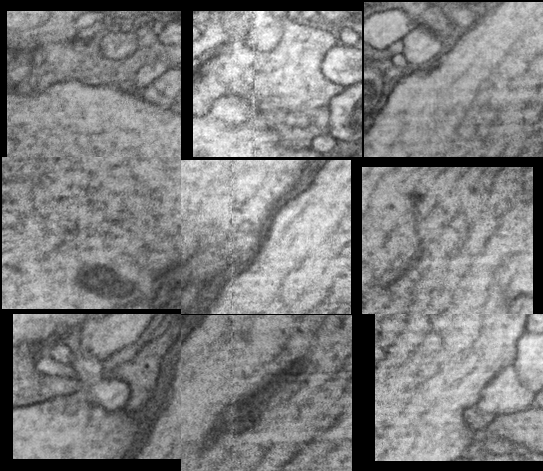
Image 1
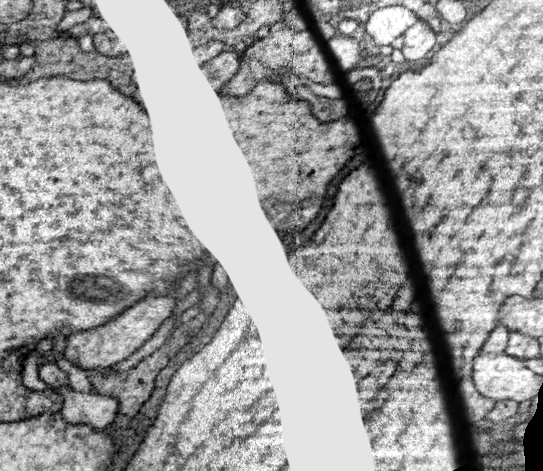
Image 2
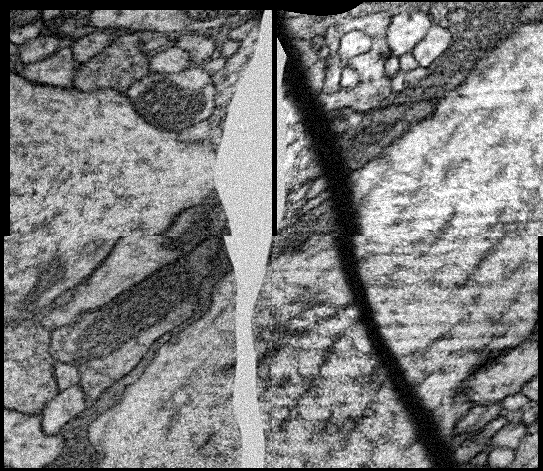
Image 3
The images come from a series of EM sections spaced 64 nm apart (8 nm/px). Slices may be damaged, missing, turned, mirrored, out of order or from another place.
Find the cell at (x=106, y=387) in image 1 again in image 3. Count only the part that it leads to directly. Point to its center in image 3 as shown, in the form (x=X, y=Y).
(x=67, y=406)

